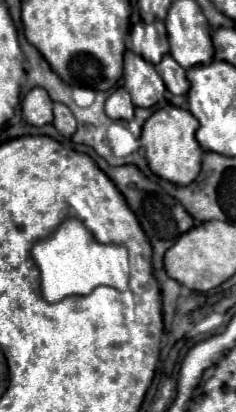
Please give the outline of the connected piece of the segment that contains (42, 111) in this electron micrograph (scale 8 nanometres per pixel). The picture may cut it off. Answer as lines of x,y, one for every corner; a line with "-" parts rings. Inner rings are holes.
32,88
22,100
22,114
30,126
52,122
52,100
44,88

